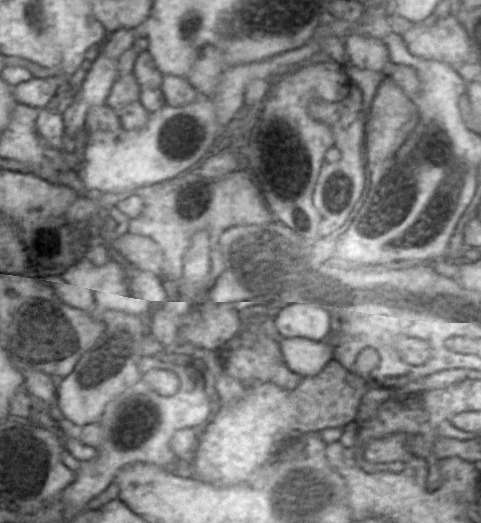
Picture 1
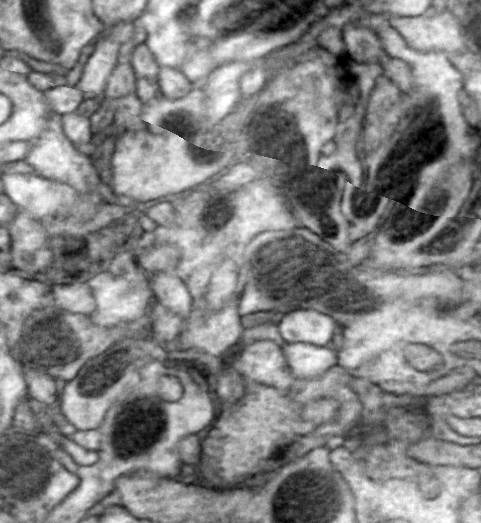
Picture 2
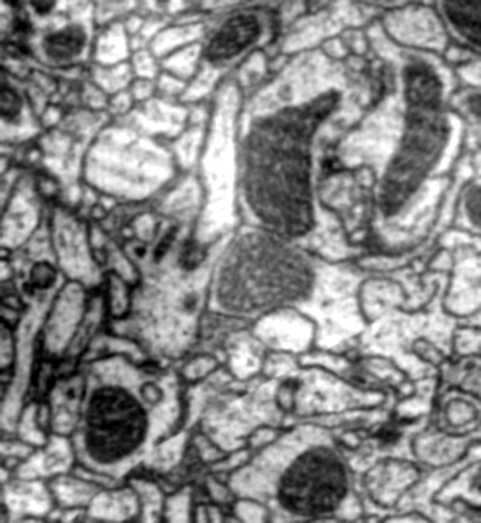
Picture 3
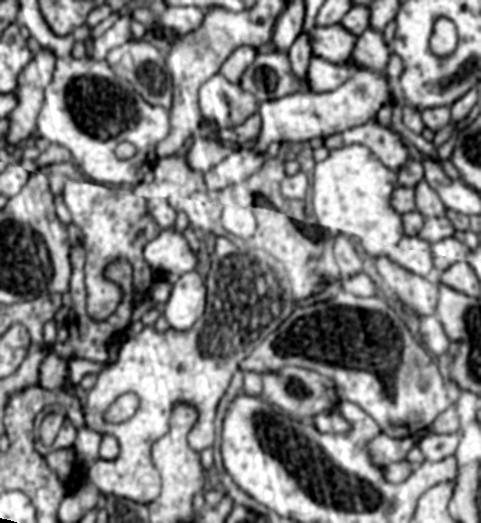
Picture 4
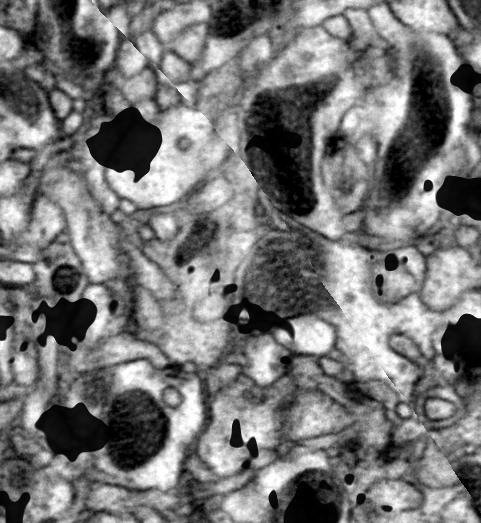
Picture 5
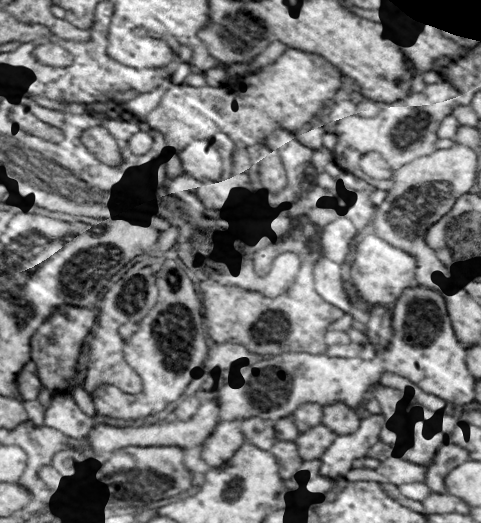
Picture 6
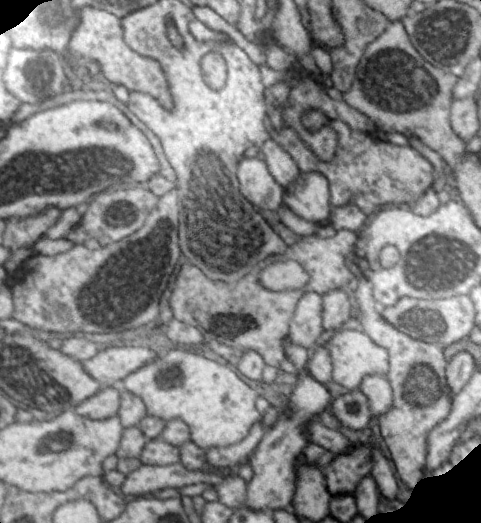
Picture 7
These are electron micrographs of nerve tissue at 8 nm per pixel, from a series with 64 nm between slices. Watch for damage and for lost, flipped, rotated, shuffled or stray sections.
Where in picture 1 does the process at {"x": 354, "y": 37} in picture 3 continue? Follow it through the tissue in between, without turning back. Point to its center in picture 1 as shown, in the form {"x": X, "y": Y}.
{"x": 370, "y": 55}

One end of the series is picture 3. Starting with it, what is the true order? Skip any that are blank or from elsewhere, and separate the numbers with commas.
3, 5, 4, 7, 2, 1, 6

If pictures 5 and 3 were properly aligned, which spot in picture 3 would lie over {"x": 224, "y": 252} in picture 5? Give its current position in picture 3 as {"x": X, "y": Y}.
{"x": 201, "y": 248}

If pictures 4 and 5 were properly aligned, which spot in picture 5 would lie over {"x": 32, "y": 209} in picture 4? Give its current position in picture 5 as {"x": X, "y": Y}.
{"x": 253, "y": 507}

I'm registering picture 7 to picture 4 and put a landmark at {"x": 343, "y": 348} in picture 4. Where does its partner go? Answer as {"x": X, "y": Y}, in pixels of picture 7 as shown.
{"x": 121, "y": 274}

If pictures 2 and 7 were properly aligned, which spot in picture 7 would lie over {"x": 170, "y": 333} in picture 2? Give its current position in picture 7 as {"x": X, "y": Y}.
{"x": 344, "y": 292}

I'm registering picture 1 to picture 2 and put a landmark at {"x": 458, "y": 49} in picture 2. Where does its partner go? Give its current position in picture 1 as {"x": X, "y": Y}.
{"x": 461, "y": 54}

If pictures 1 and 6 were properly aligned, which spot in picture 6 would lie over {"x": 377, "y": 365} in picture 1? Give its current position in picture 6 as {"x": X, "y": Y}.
{"x": 132, "y": 135}

